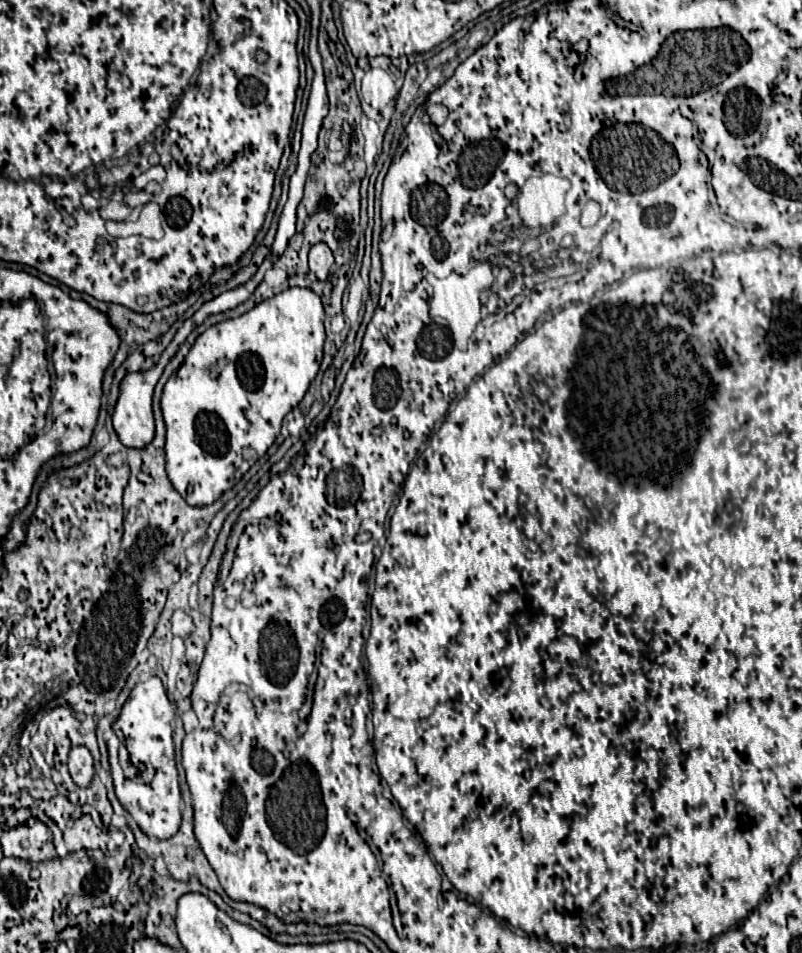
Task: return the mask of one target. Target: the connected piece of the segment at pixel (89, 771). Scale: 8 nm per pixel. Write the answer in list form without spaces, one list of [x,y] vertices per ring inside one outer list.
[[[73,747],[69,753],[69,773],[79,787],[89,787],[93,779],[93,757],[87,747]]]

